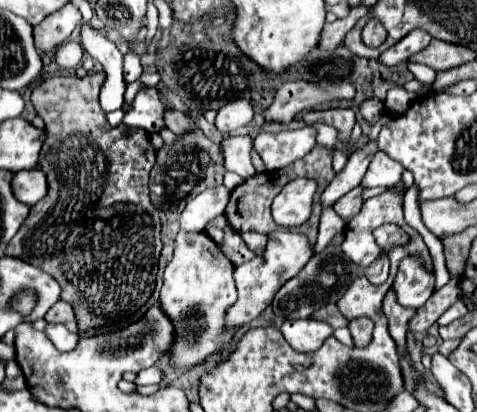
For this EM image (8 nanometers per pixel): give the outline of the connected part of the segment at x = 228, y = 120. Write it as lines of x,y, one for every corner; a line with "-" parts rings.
235,99
235,101
229,101
227,105
223,105
219,111
217,111
217,119
215,119
215,125
221,133
229,133
241,125
247,125
251,123
253,119
253,107
249,101
245,99

